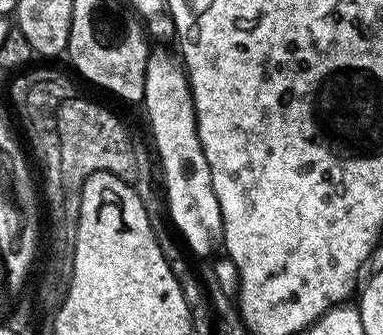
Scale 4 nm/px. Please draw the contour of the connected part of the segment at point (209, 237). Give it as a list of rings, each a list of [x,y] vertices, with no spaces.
[[[160,58],[156,63],[147,66],[145,71],[145,99],[143,109],[149,115],[149,124],[153,127],[153,140],[157,143],[157,156],[161,159],[161,172],[165,175],[165,196],[169,199],[169,216],[175,227],[181,231],[180,239],[187,245],[188,251],[197,256],[209,256],[223,244],[221,231],[221,207],[215,198],[211,186],[211,170],[207,158],[201,149],[197,134],[197,115],[193,110],[193,96],[189,90],[189,77],[176,59]]]

